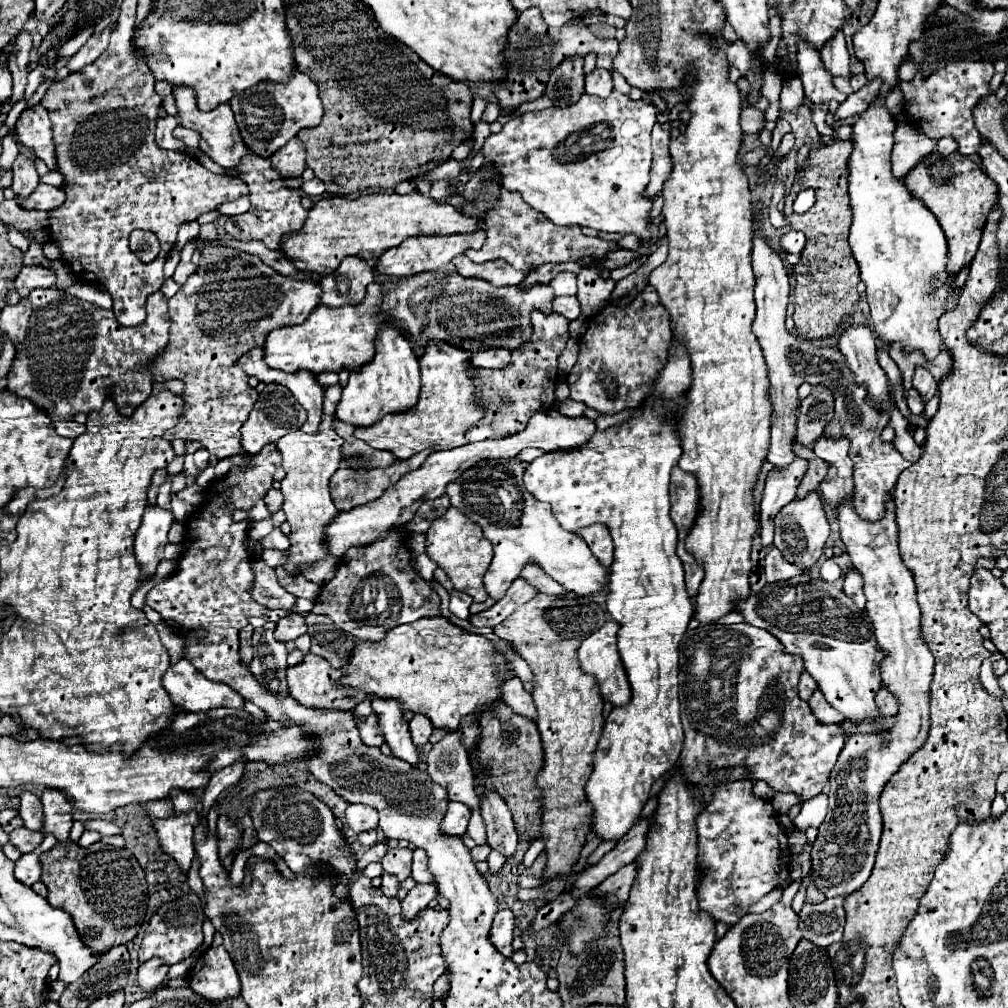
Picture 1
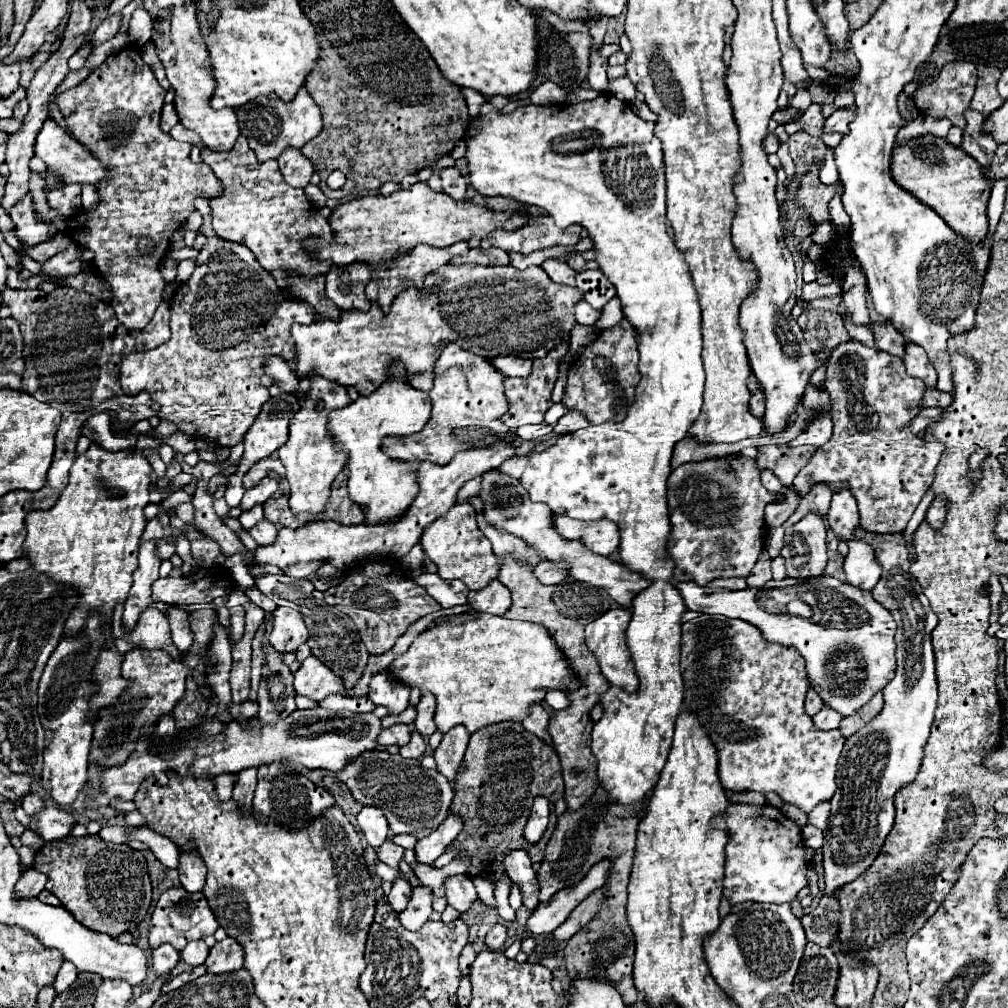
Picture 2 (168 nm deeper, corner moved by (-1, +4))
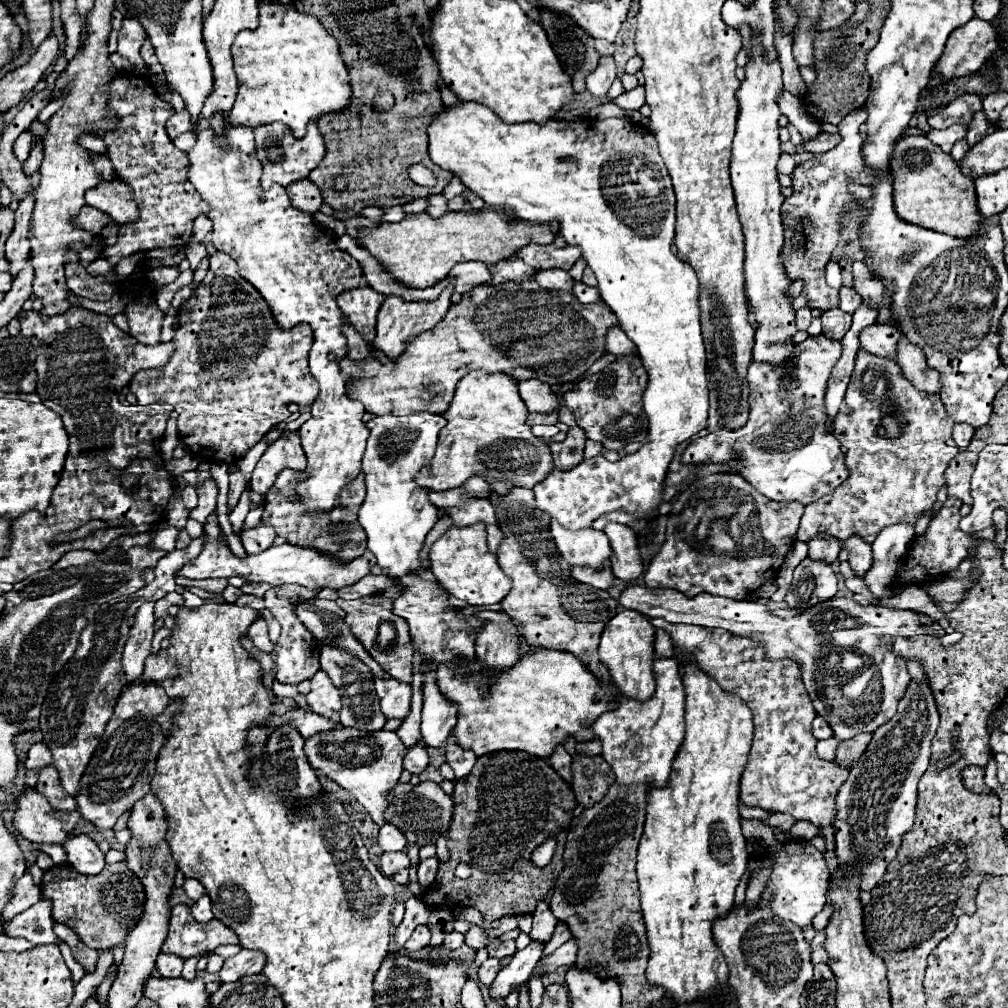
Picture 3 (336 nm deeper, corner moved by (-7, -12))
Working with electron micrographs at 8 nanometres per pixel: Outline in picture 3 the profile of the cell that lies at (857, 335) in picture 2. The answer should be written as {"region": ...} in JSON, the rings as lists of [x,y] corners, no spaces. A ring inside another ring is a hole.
{"region":[[[840,288],[840,308],[848,314],[852,314],[860,306],[860,294],[854,292],[854,288]]]}

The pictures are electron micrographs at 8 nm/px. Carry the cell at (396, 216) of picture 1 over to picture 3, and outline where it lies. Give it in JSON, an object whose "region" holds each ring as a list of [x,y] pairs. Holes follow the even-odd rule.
{"region":[[[498,210],[480,212],[448,212],[434,220],[426,212],[404,216],[396,224],[380,224],[376,228],[360,230],[358,242],[402,284],[412,288],[430,288],[444,280],[450,270],[460,262],[478,260],[496,264],[514,256],[528,244],[552,244],[560,224],[528,224]]]}

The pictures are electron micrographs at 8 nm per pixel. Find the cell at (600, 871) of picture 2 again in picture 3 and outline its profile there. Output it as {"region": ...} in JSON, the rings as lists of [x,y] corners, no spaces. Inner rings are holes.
{"region":[[[530,942],[524,950],[518,950],[516,956],[510,960],[510,964],[504,966],[498,972],[496,980],[492,982],[490,998],[504,1000],[512,990],[518,990],[518,986],[530,978],[534,966],[538,964],[540,950],[542,950],[540,942]]]}

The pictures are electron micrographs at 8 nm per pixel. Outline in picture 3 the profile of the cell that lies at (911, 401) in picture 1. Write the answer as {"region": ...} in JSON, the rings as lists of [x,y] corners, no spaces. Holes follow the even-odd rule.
{"region":[[[956,424],[954,426],[954,432],[952,432],[952,438],[954,442],[960,446],[960,448],[966,448],[970,444],[974,436],[974,428],[972,426],[966,426],[966,424]]]}

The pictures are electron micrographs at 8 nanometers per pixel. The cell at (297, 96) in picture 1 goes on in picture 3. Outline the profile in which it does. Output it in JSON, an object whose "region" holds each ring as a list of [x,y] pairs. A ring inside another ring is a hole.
{"region":[[[272,122],[272,124],[264,124],[254,128],[256,134],[256,146],[258,146],[258,160],[264,166],[262,172],[262,188],[270,188],[272,184],[280,184],[280,186],[288,186],[292,182],[304,180],[308,178],[308,174],[322,162],[324,158],[324,140],[316,128],[316,124],[308,124],[308,132],[302,140],[296,140],[292,136],[292,132],[280,124],[280,122]]]}

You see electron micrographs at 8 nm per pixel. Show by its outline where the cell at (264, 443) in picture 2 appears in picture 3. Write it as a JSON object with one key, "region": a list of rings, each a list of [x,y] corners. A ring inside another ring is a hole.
{"region":[[[294,432],[286,438],[280,436],[276,442],[272,442],[268,446],[268,450],[258,460],[258,464],[252,472],[250,488],[264,496],[272,488],[272,484],[276,482],[278,474],[286,468],[292,468],[292,470],[306,468],[306,456],[304,456],[304,450],[300,446],[298,432]]]}

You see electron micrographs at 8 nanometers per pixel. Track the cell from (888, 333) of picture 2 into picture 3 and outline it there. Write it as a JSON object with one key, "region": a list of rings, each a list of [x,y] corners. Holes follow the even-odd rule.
{"region":[[[872,324],[860,332],[860,346],[866,352],[872,352],[882,358],[894,358],[896,356],[896,344],[902,332],[892,324]]]}

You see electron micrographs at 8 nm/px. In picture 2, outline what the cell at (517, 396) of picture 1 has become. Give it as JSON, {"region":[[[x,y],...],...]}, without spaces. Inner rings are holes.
{"region":[[[562,336],[558,348],[550,350],[546,358],[534,360],[530,376],[526,376],[526,378],[506,378],[504,380],[504,392],[506,392],[506,398],[508,398],[508,412],[500,418],[500,422],[504,422],[510,430],[518,430],[524,424],[540,424],[544,420],[544,412],[552,406],[550,394],[552,394],[552,388],[554,388],[554,382],[556,382],[556,376],[558,376],[558,362],[560,362],[560,358],[566,356],[568,346],[570,346],[570,336]]]}

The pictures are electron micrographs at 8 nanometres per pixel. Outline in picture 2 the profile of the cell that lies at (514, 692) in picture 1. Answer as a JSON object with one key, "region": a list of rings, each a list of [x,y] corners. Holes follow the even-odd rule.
{"region":[[[534,704],[534,708],[530,708],[528,712],[528,720],[522,722],[528,732],[536,734],[538,738],[542,738],[544,742],[550,744],[550,734],[548,734],[548,712],[542,708],[542,704]]]}

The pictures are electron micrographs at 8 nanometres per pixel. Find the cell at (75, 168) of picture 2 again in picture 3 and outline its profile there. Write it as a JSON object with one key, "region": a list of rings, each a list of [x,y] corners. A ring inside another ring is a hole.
{"region":[[[102,180],[100,186],[88,190],[86,204],[112,216],[116,224],[134,224],[140,218],[140,210],[132,198],[132,188],[122,180]]]}

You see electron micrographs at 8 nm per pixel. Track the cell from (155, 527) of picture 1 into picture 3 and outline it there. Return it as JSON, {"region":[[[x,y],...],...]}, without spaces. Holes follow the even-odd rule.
{"region":[[[144,602],[136,614],[136,622],[130,628],[130,638],[124,646],[122,668],[126,674],[126,682],[138,682],[142,676],[144,660],[150,656],[150,642],[154,636],[154,604]]]}

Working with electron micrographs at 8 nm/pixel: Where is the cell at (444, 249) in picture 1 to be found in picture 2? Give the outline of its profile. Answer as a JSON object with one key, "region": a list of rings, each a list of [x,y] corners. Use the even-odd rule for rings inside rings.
{"region":[[[466,240],[458,242],[458,244],[452,244],[452,246],[446,246],[446,248],[434,248],[434,246],[416,246],[412,248],[410,252],[400,252],[398,256],[394,256],[392,260],[386,262],[386,266],[376,266],[372,270],[372,276],[370,276],[370,282],[366,284],[366,296],[372,300],[372,302],[378,302],[382,306],[384,312],[388,312],[392,300],[396,298],[398,292],[410,288],[410,286],[416,286],[416,288],[422,288],[424,284],[424,276],[432,270],[438,270],[440,266],[448,264],[454,256],[458,254],[466,254],[470,252],[470,244]]]}

